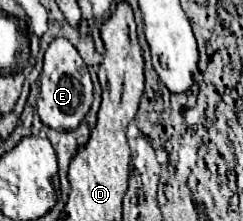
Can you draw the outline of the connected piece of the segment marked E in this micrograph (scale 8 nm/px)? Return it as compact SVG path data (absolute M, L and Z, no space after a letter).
M63 37L55 39L43 61L43 71L39 79L39 99L37 99L37 113L45 125L59 131L75 131L79 123L89 113L89 107L93 103L93 83L87 71L87 65L79 57L77 49L65 41Z

